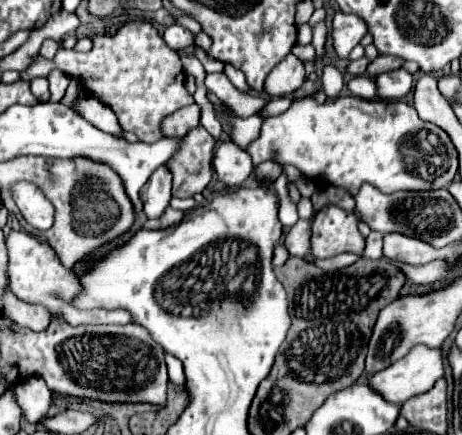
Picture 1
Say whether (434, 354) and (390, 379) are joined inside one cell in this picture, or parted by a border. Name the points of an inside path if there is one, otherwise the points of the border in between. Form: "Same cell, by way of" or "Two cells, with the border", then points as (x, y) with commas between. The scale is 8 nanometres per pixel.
Same cell, by way of (395, 382)

